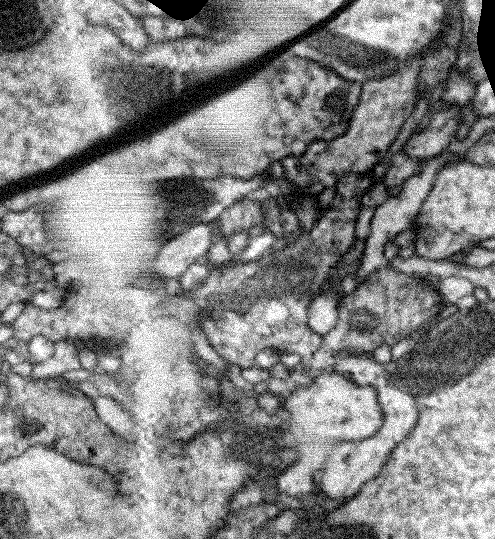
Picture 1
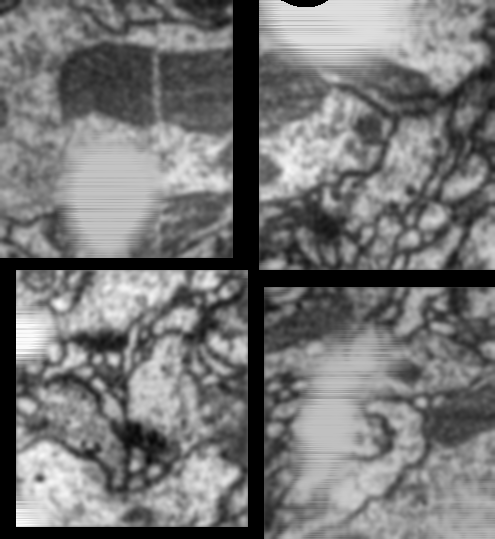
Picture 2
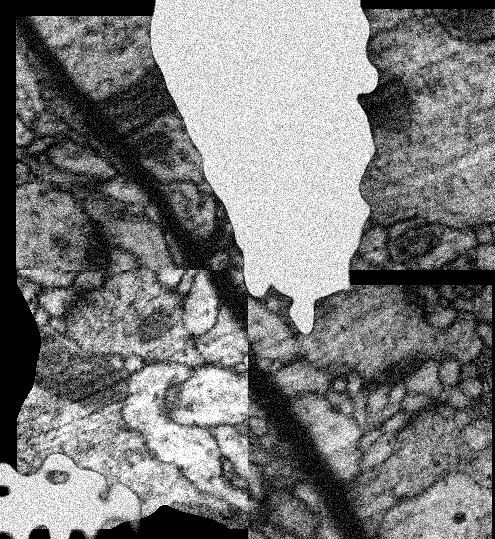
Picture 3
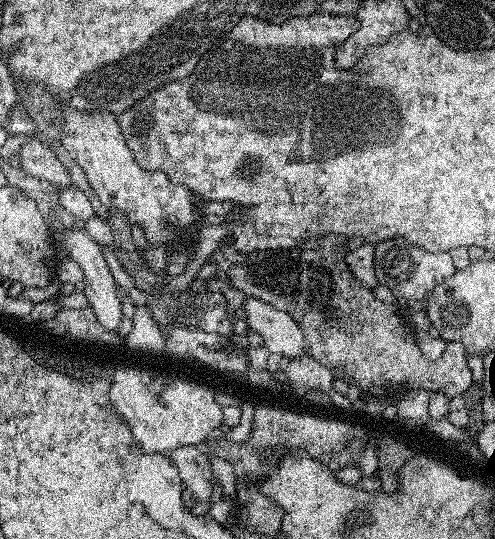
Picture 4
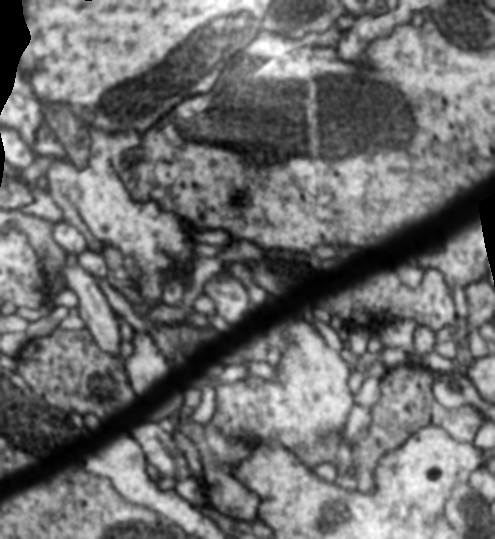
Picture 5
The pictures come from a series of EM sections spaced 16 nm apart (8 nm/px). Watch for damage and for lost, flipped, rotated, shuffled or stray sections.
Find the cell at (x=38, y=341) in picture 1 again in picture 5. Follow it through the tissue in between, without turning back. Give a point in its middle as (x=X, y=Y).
(x=423, y=341)

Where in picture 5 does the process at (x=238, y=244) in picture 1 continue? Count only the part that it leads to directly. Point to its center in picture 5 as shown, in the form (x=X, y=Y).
(x=230, y=297)

